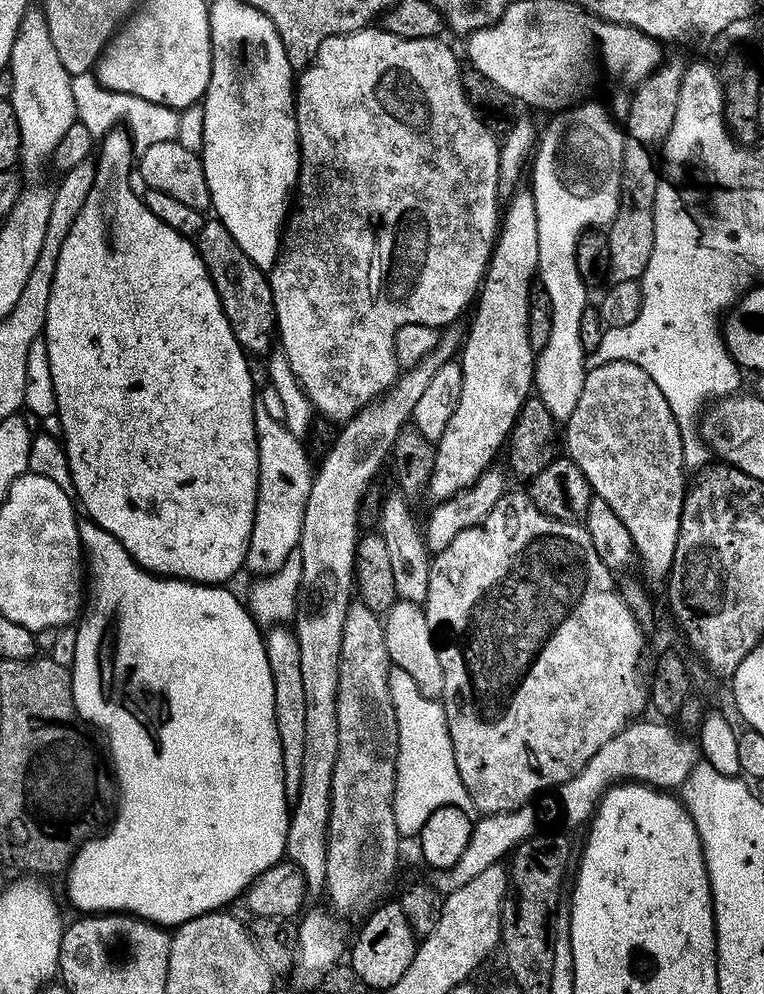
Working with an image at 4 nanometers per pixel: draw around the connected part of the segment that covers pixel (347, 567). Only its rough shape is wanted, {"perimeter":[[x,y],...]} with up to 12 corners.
{"perimeter":[[452,331],[341,427],[312,477],[294,617],[306,750],[287,859],[326,890],[336,687],[360,503]]}

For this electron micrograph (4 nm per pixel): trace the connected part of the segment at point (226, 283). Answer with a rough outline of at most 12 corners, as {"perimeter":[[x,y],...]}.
{"perimeter":[[205,219],[194,238],[234,338],[267,357],[277,343],[265,269]]}

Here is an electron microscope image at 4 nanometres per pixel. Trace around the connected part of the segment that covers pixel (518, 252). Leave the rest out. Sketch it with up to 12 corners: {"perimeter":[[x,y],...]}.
{"perimeter":[[505,209],[427,495],[468,489],[534,392],[538,210]]}

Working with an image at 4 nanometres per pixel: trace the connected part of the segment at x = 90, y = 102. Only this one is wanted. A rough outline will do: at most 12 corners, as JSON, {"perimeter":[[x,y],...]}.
{"perimeter":[[72,77],[77,121],[94,138],[121,124],[137,153],[176,139],[177,109]]}

